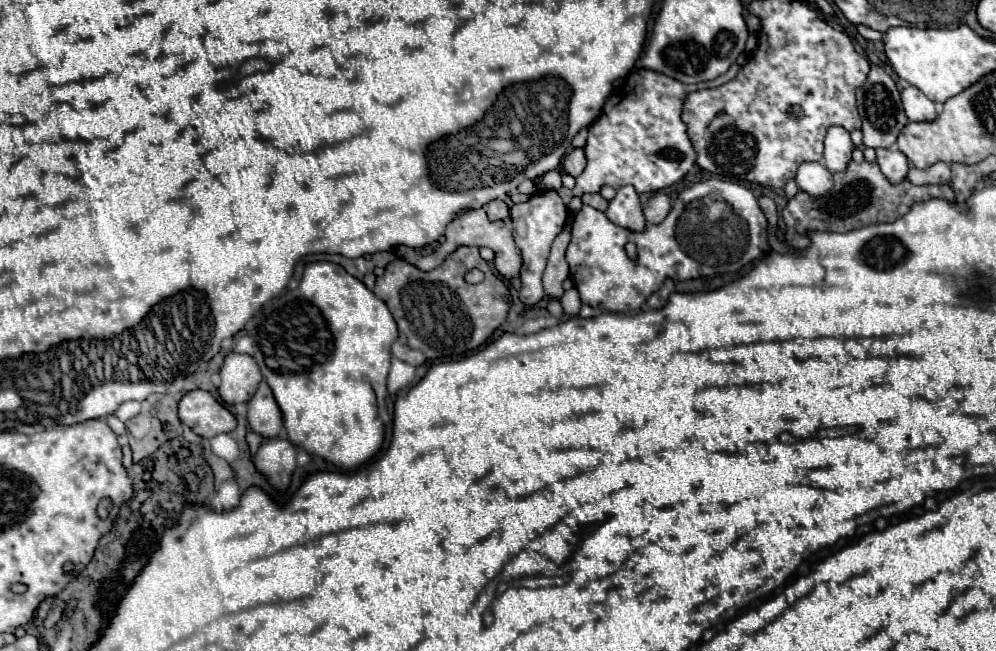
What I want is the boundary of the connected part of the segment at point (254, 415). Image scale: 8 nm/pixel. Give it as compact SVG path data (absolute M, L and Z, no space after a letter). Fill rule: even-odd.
M262 380L256 394L248 400L248 424L250 430L264 438L274 438L282 430L282 412L272 396L270 386Z

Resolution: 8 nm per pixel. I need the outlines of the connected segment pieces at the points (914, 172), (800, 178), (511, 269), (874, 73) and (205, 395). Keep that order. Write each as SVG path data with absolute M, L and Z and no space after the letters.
M936 162L930 168L910 168L906 178L912 184L948 184L950 182L950 166L946 162Z
M804 162L796 172L796 182L804 192L824 196L832 188L832 174L822 162Z
M468 210L460 218L454 218L448 224L446 240L442 246L446 246L446 254L454 252L454 230L460 230L460 244L470 246L486 246L492 248L496 254L496 270L506 278L516 278L522 266L520 252L516 250L512 230L504 222L490 222L486 212L480 210Z
M872 64L866 82L856 90L856 104L858 104L858 112L862 118L862 142L864 146L870 148L892 148L892 144L896 142L900 130L906 126L908 118L904 114L904 108L900 106L900 92L896 88L896 82L892 80L892 76Z
M192 390L178 406L180 420L188 424L198 436L212 438L222 432L232 432L236 428L236 418L226 410L210 392Z

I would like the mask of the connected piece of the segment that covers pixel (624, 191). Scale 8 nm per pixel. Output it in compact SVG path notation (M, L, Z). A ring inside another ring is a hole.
M622 186L616 190L616 196L608 202L606 216L610 218L610 222L634 232L640 232L646 226L642 204L634 186Z

